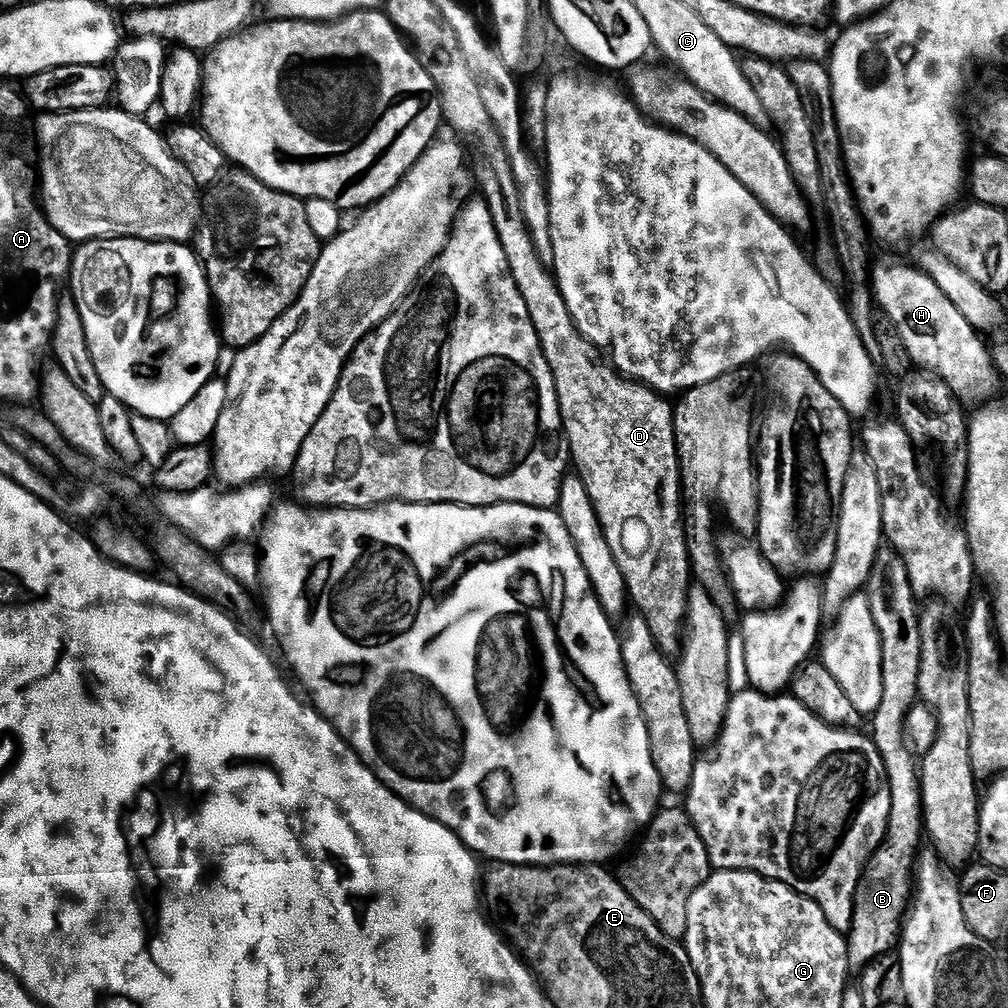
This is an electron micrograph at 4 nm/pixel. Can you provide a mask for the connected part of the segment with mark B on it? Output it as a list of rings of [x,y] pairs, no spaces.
[[[891,546],[881,547],[874,558],[872,576],[869,578],[866,595],[870,602],[870,610],[874,614],[874,626],[878,626],[880,645],[882,646],[882,702],[878,710],[871,713],[872,732],[870,739],[875,742],[876,749],[884,763],[890,786],[890,822],[888,833],[884,841],[864,868],[864,876],[860,880],[859,890],[856,892],[856,906],[854,908],[854,922],[851,932],[847,933],[848,967],[852,970],[863,970],[873,964],[881,956],[887,956],[899,945],[902,939],[904,921],[910,911],[910,901],[914,896],[914,873],[918,857],[922,851],[920,838],[925,837],[924,803],[920,797],[920,774],[917,757],[904,745],[904,722],[906,714],[918,702],[920,687],[918,686],[918,670],[922,664],[922,630],[920,629],[920,608],[918,597],[912,589],[910,574],[906,562]]]

